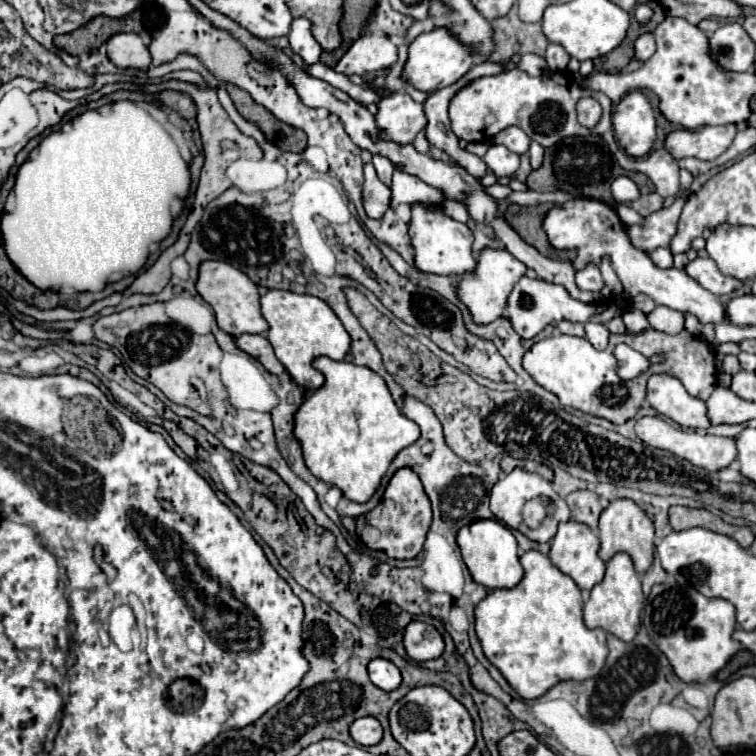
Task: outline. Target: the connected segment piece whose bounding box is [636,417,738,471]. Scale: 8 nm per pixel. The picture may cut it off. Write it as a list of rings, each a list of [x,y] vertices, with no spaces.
[[[642,417],[642,419],[638,419],[636,421],[636,435],[646,445],[670,451],[670,453],[678,455],[680,459],[686,459],[692,465],[698,465],[698,467],[702,467],[706,471],[720,471],[720,469],[728,467],[738,457],[738,449],[736,449],[736,441],[734,439],[716,437],[716,435],[700,435],[696,431],[682,431],[682,429],[676,429],[674,425],[666,423],[660,417]]]

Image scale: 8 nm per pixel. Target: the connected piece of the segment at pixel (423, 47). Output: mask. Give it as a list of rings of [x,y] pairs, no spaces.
[[[438,27],[430,33],[418,35],[410,43],[410,55],[404,65],[404,79],[408,79],[416,89],[432,93],[436,89],[448,87],[448,85],[456,83],[460,77],[464,77],[466,71],[474,63],[474,55],[476,53],[472,47],[460,43],[460,39],[454,37],[446,27]]]

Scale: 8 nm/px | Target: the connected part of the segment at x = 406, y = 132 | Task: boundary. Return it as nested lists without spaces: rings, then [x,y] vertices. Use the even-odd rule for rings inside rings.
[[[396,93],[378,101],[376,125],[382,129],[382,137],[390,141],[412,143],[426,123],[424,105],[416,103],[408,93]]]

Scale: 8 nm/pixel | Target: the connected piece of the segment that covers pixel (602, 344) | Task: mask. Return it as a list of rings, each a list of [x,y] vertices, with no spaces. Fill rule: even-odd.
[[[586,323],[586,339],[596,347],[596,349],[606,349],[608,347],[608,335],[610,331],[602,323]]]

